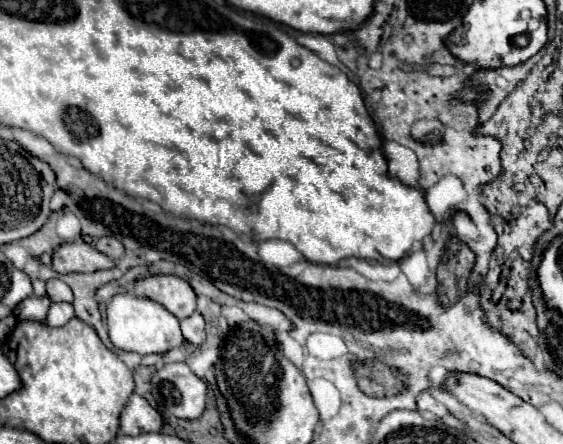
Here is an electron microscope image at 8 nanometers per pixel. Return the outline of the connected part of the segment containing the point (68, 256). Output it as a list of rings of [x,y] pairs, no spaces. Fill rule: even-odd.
[[[80,240],[80,244],[74,242],[60,246],[52,254],[52,266],[60,274],[70,274],[70,272],[96,272],[96,270],[114,268],[116,262],[106,254],[98,252],[92,244]]]

